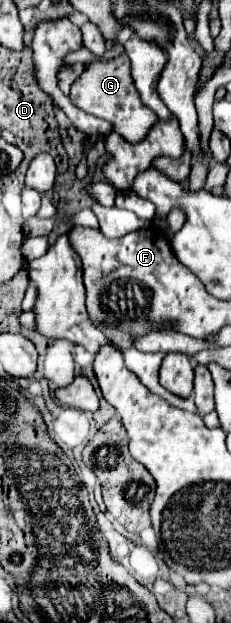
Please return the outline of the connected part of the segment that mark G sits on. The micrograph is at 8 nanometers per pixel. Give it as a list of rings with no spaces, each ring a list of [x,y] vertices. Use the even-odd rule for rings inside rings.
[[[125,52],[111,60],[87,62],[85,70],[71,86],[69,98],[77,108],[85,110],[87,114],[93,114],[97,118],[111,122],[113,130],[117,134],[121,134],[127,142],[143,140],[147,130],[151,128],[151,122],[155,122],[155,118],[157,118],[157,114],[151,108],[143,106],[143,102],[139,100],[139,94],[133,86],[133,78],[131,78],[131,62]]]

